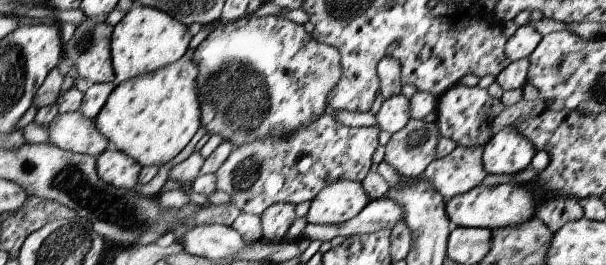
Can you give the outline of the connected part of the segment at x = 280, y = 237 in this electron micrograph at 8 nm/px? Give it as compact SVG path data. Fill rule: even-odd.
M277 203L271 205L260 214L262 224L262 240L269 243L279 243L287 239L287 231L298 218L295 215L295 205Z

